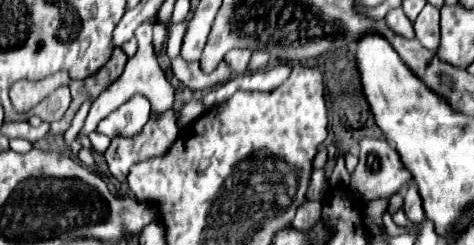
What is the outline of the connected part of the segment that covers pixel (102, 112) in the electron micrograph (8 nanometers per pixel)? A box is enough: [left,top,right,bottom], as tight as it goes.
[80,19,176,135]

